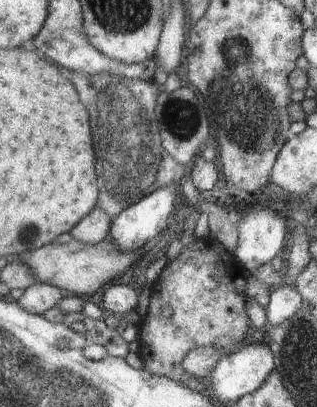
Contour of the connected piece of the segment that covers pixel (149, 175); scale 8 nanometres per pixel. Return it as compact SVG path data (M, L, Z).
M57 65L66 79L78 87L82 103L90 111L90 124L96 165L99 196L97 208L112 219L123 209L138 203L160 187L179 187L188 176L189 166L174 161L162 147L155 117L158 84L146 79L124 79L108 73L76 73Z

